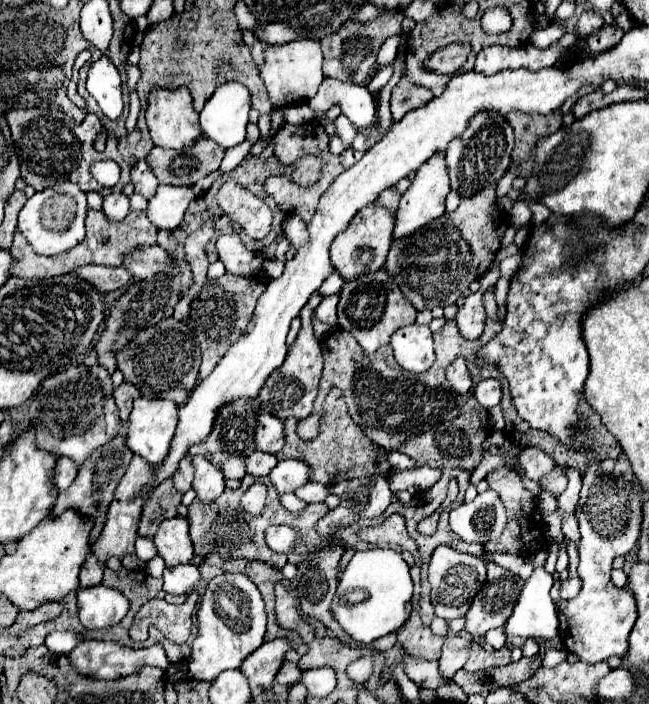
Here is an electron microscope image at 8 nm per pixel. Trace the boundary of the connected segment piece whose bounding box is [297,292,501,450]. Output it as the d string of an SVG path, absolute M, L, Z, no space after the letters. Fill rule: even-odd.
M491 292L485 294L485 312L487 312L487 322L485 322L487 328L483 330L481 338L477 338L477 340L465 340L465 338L457 332L455 320L449 320L439 332L435 332L435 334L433 334L433 340L435 340L435 354L437 354L437 358L435 358L433 366L429 368L429 372L423 372L423 374L409 374L409 372L405 372L405 370L395 362L391 346L379 348L373 356L365 356L365 354L361 352L361 346L357 344L357 340L355 340L349 332L345 332L345 330L341 330L341 328L333 330L333 332L321 342L325 366L323 366L323 376L321 376L321 382L319 382L319 394L317 394L317 400L315 400L315 406L313 406L311 416L307 416L305 420L301 420L301 422L297 424L297 434L299 434L299 438L301 438L301 440L311 440L311 438L315 438L315 436L319 434L321 404L323 404L327 392L329 392L333 386L337 386L339 390L343 390L343 396L345 396L347 408L349 408L349 416L353 418L353 422L355 422L373 442L377 442L377 444L379 444L381 448L385 448L385 450L399 450L399 446L401 446L407 438L411 438L411 436L415 436L415 434L421 434L423 430L431 430L431 428L437 426L437 424L443 424L443 422L447 422L447 420L457 418L457 416L461 414L461 404L463 404L463 400L461 400L455 392L449 390L449 384L447 384L447 380L445 380L445 368L447 368L457 356L461 356L461 354L467 356L467 358L473 358L473 364L475 364L475 358L477 358L479 348L481 348L483 344L487 344L487 342L491 340L491 336L495 336L495 334L501 330L501 324L499 324L499 318L497 318L495 296L493 296Z

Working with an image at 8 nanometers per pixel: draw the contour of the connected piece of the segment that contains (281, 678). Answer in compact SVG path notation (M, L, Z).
M285 662L283 668L279 668L279 672L277 672L277 676L275 676L275 680L277 680L279 684L285 684L285 686L299 682L299 678L301 678L301 670L299 670L297 664L293 664L293 662Z

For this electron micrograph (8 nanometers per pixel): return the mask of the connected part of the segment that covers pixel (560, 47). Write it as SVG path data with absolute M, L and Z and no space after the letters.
M569 32L559 42L551 44L549 48L541 50L533 44L527 44L525 48L505 48L505 46L489 46L477 54L475 70L483 74L495 74L507 68L529 68L529 70L541 70L547 66L555 66L559 56L569 50L579 38Z

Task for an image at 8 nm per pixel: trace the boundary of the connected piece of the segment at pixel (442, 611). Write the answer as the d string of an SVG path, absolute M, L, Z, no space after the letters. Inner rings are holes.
M437 546L431 562L429 562L429 584L431 584L431 604L435 608L435 614L443 620L453 620L459 616L465 616L469 610L475 594L485 584L485 562L477 556L453 550L451 546Z

